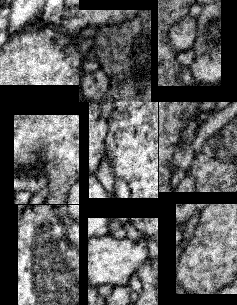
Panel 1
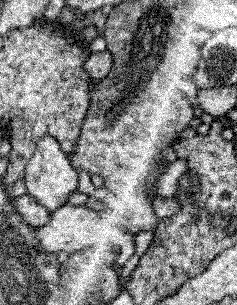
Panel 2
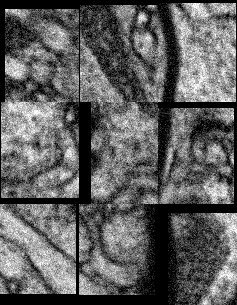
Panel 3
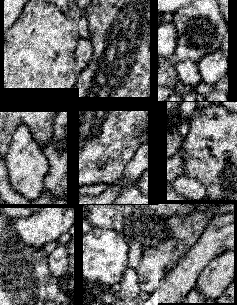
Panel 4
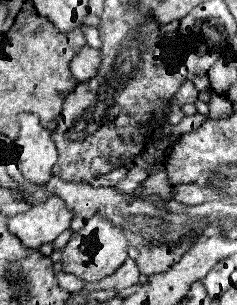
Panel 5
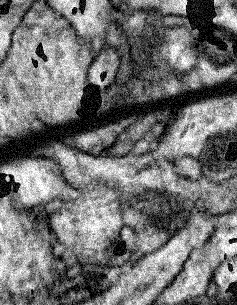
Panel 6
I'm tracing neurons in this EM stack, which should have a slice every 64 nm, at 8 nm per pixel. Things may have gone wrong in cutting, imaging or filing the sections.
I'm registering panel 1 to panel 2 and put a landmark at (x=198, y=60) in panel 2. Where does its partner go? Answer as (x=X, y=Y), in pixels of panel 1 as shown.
(x=191, y=35)

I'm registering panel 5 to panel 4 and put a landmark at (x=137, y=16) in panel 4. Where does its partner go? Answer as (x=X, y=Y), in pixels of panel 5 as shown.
(x=148, y=28)

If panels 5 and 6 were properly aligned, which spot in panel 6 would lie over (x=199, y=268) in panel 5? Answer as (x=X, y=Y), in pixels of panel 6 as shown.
(x=192, y=244)

